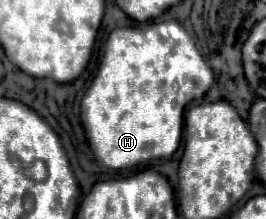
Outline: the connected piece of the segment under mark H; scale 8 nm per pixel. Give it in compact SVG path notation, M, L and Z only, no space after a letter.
M178 21L114 29L90 89L82 99L82 125L90 149L104 167L126 169L170 157L182 137L182 117L190 101L202 99L214 73Z

